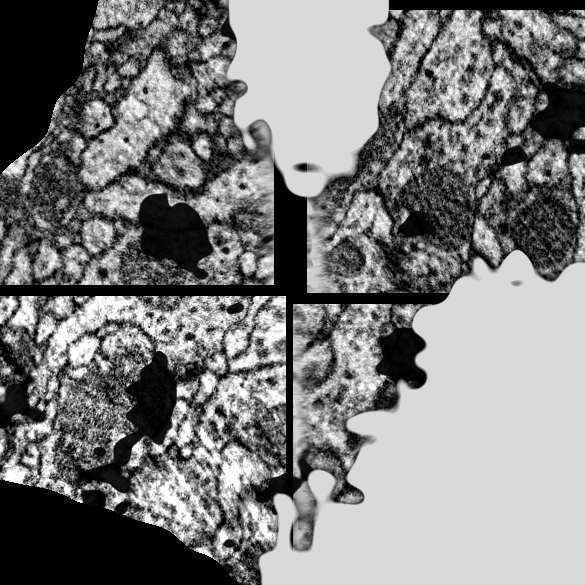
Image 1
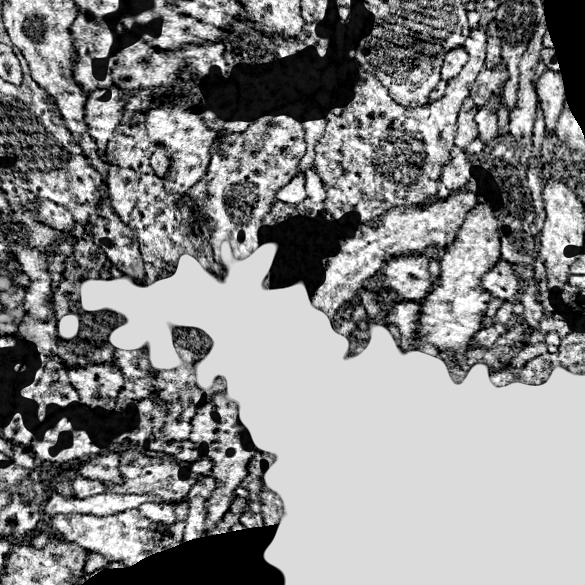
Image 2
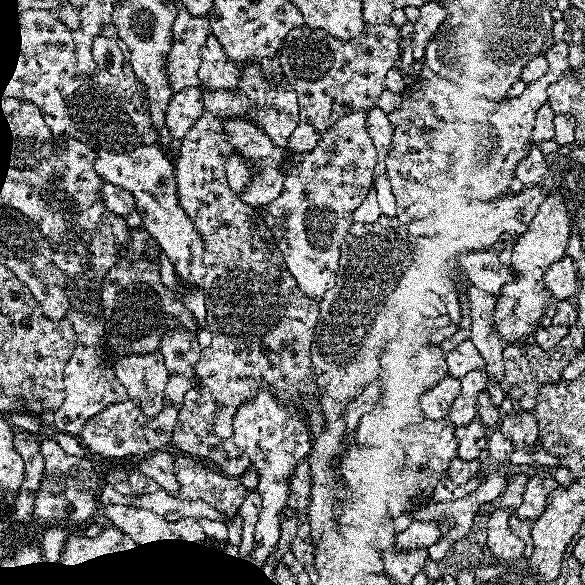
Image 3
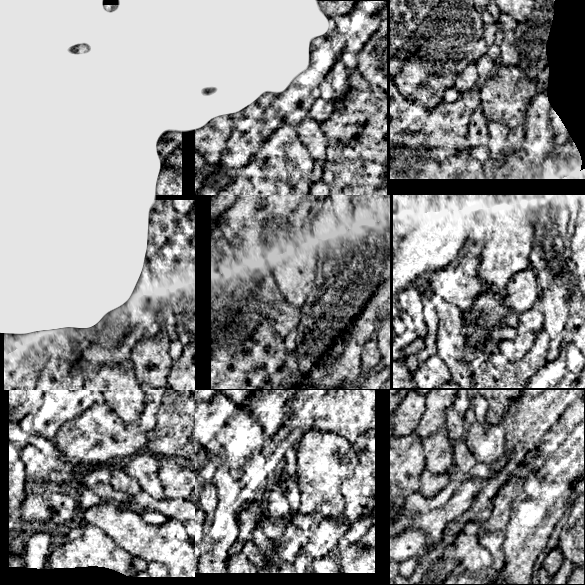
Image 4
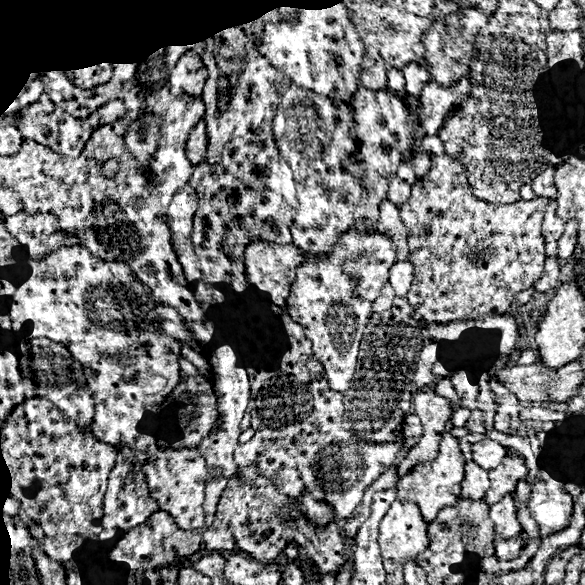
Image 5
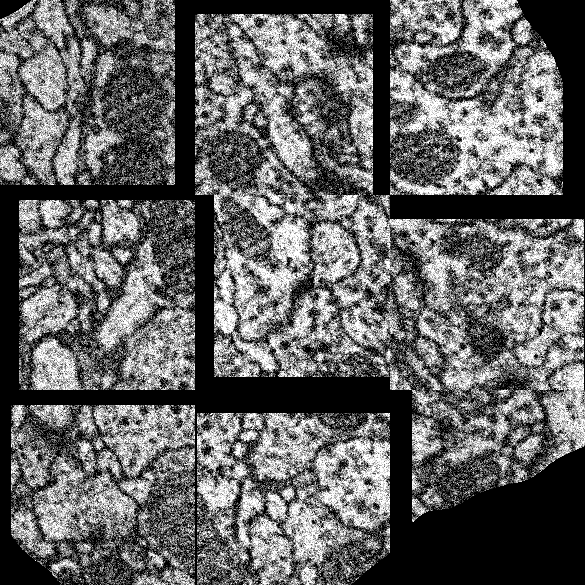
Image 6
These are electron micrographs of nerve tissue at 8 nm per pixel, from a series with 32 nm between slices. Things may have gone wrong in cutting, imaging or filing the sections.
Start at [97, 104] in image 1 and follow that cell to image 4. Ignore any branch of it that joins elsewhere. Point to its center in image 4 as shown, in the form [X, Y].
[523, 294]

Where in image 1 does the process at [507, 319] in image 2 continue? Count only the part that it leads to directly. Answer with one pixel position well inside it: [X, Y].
[113, 80]

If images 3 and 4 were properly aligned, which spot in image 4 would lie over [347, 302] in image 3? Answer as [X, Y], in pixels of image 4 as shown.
[328, 303]

